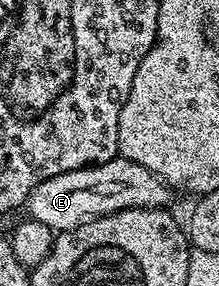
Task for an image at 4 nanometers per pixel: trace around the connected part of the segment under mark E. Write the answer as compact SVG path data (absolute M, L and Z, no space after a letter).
M117 156L108 162L100 162L98 166L83 166L80 170L61 172L57 176L49 176L37 188L33 188L31 195L27 197L26 213L35 218L41 224L45 224L53 231L72 230L83 222L90 222L93 218L99 218L103 214L112 214L118 210L129 208L163 208L168 205L173 194L172 187L159 178L149 168L141 168L141 164L131 162L128 158Z

